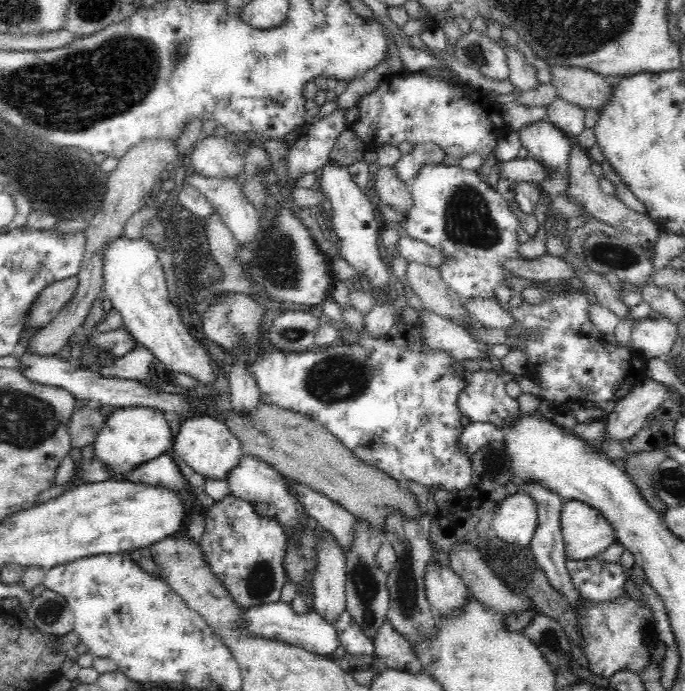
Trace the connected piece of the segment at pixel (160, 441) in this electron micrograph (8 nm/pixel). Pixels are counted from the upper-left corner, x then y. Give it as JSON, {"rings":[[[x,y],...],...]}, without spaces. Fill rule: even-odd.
{"rings":[[[126,407],[116,408],[107,418],[93,446],[94,455],[105,464],[112,480],[127,481],[126,476],[135,468],[166,453],[171,446],[172,434],[164,415],[152,407]]]}

